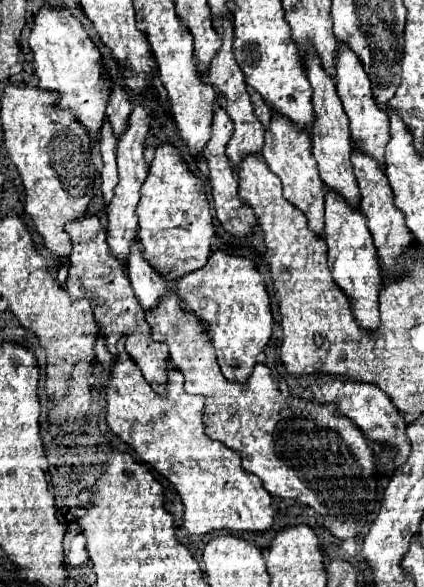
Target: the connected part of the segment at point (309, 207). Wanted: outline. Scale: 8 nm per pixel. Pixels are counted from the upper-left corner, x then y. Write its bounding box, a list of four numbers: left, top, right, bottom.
[262,111,324,235]

